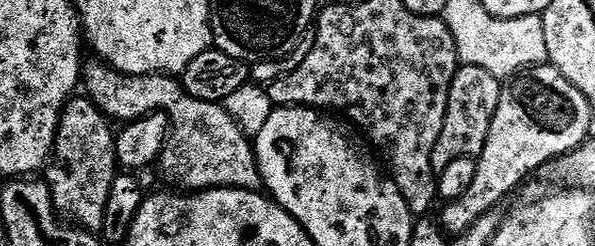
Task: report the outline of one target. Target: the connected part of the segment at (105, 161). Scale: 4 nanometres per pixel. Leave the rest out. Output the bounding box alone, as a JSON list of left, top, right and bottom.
[46,98,118,230]

